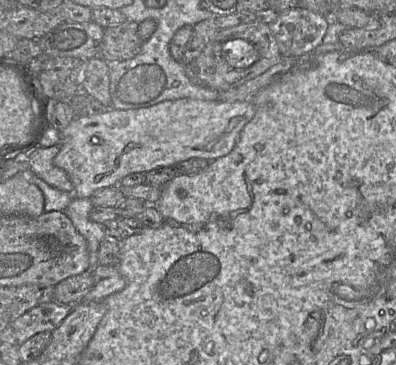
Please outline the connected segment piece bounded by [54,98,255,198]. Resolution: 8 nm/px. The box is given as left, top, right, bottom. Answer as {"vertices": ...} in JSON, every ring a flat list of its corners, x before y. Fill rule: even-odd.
{"vertices":[[180,98,137,109,119,110,109,107,100,114,75,117,72,120,60,133,60,149,54,158,54,164,68,174,74,186,74,197,90,198,98,189,119,185,131,173,147,173,158,167,175,166,191,158,212,161,227,155,254,115,255,107,251,101,223,102]]}

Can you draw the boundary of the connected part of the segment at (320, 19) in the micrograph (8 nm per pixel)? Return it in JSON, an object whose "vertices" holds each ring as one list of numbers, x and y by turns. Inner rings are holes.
{"vertices":[[297,6,279,13,277,19,268,25,280,53,299,58,322,44,330,19]]}

